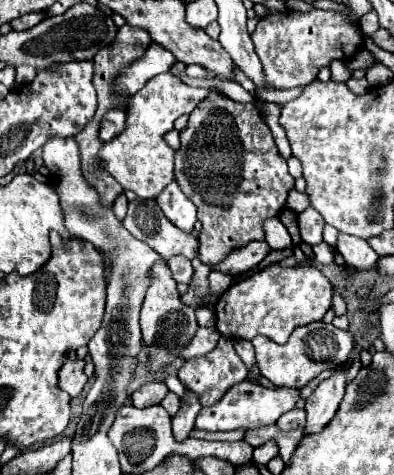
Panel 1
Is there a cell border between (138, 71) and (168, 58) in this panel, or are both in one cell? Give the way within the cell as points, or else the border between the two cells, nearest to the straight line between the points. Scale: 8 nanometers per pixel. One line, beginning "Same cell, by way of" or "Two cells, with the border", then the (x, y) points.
Same cell, by way of (153, 66)

